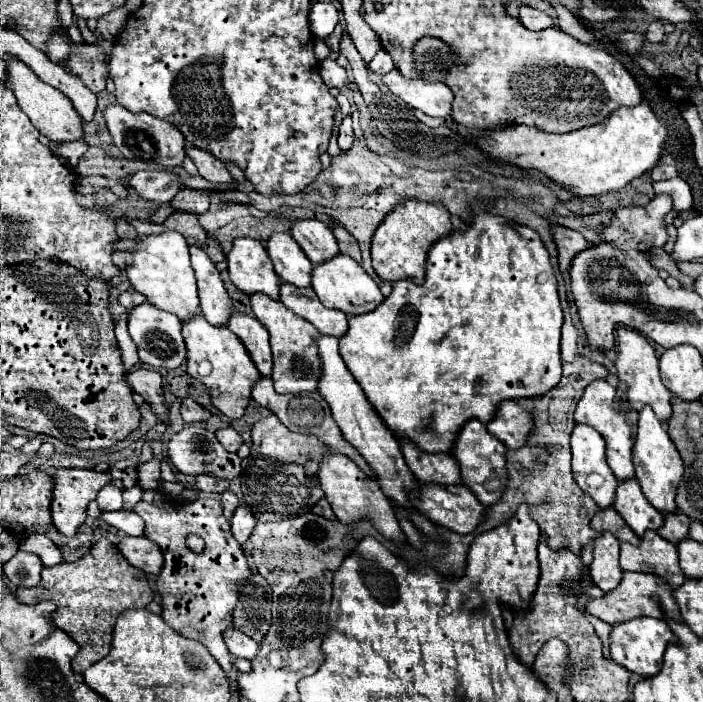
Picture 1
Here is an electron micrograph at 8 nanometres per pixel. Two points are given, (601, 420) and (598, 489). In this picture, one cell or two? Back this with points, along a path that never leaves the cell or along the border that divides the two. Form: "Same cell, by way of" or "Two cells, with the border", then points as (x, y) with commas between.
Two cells, with the border (577, 423), (591, 426), (604, 438), (606, 462), (618, 483)

